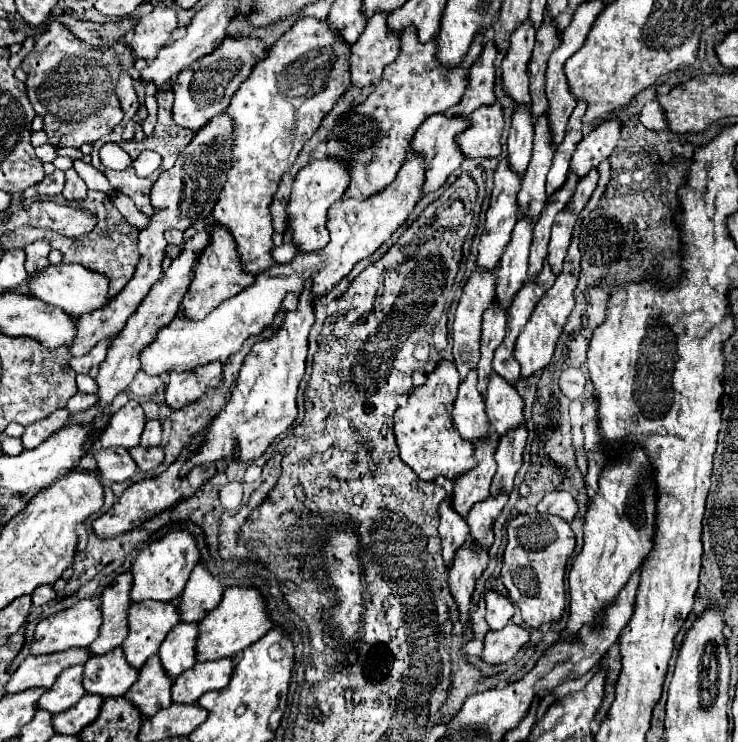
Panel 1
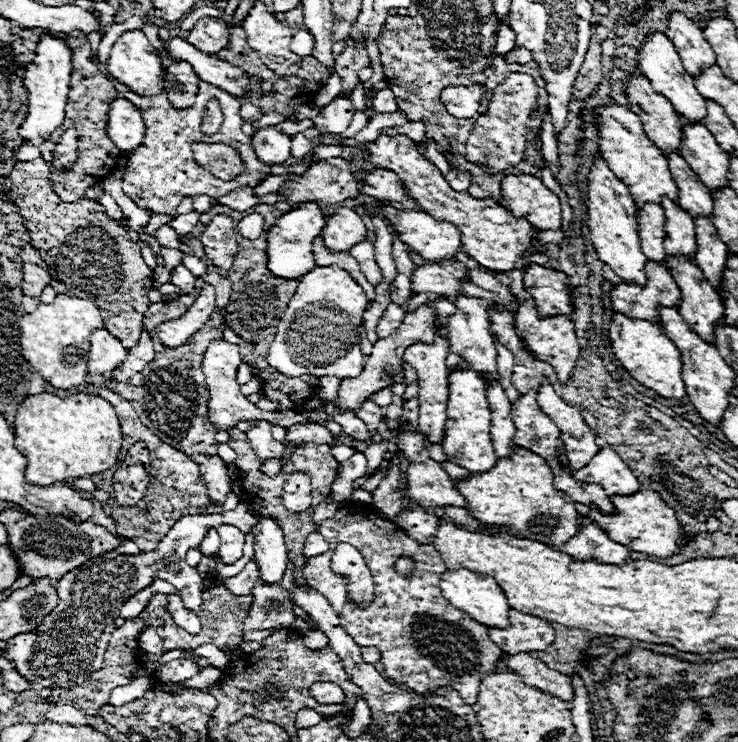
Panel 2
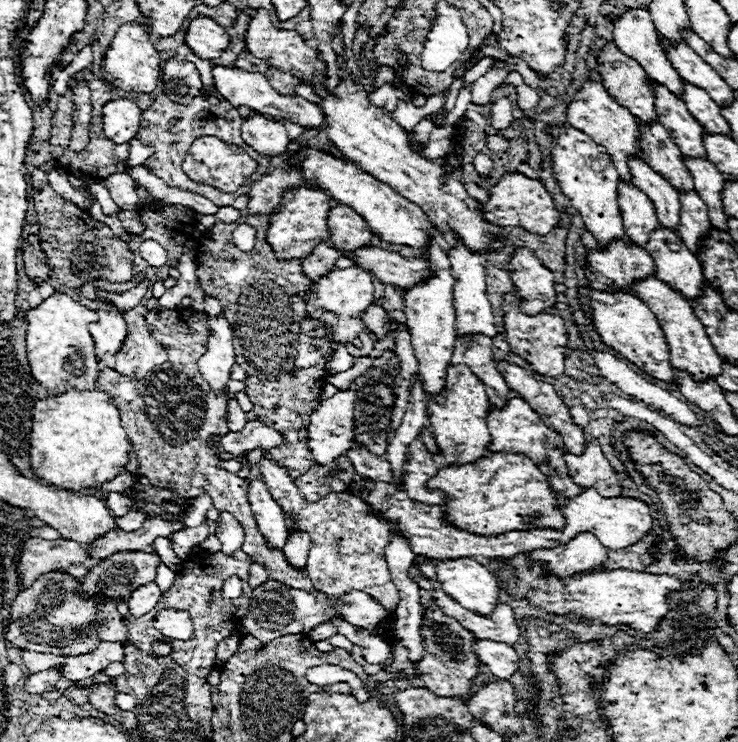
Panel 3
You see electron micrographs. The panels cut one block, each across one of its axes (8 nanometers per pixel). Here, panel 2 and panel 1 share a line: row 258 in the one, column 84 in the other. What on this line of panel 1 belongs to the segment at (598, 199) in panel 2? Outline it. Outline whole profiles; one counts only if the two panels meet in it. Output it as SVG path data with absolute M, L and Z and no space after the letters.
M90 598L80 600L72 608L58 612L58 614L52 614L52 616L38 622L38 626L34 630L32 644L30 644L30 654L40 656L40 654L62 652L62 650L68 650L68 648L86 648L88 644L92 644L92 640L96 640L100 624L102 624L102 616L100 616L98 604Z

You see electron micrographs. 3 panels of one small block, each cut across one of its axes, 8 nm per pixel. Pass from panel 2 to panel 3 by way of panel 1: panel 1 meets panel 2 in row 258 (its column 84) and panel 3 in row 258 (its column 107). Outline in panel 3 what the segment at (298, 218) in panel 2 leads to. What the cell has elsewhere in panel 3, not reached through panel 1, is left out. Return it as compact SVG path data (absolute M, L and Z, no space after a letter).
M292 188L284 192L280 206L270 214L270 226L266 232L266 240L272 246L278 260L302 260L306 258L320 242L330 238L326 216L332 210L330 196L324 190L312 188Z

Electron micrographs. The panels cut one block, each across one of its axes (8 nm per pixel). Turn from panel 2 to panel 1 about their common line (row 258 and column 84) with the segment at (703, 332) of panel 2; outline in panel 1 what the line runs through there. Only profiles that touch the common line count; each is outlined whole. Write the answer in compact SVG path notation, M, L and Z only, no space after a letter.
M122 648L114 652L94 656L84 664L84 690L88 694L98 694L102 698L118 698L128 692L128 688L138 680L138 670L126 664Z

